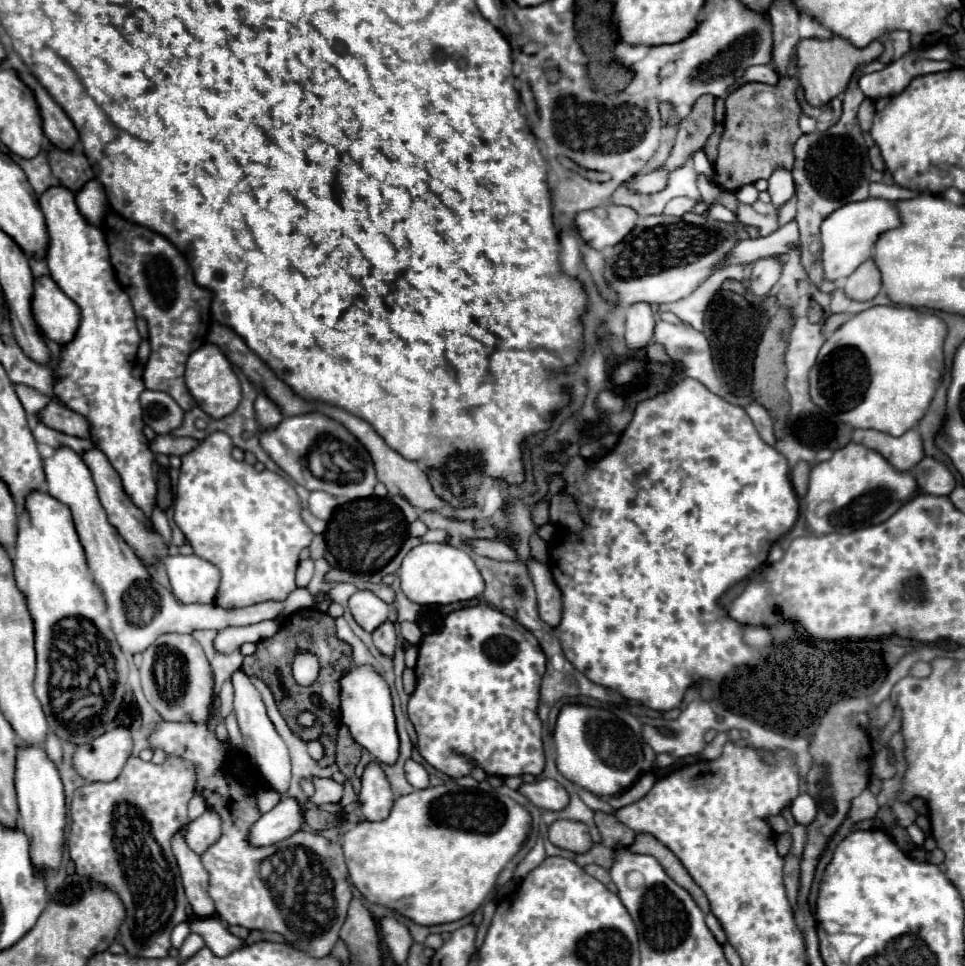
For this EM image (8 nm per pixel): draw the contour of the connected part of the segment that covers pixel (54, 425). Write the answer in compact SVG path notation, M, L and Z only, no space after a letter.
M50 401L48 407L44 407L44 411L40 411L40 423L48 425L50 429L62 431L66 435L88 437L88 421L82 415L68 411L68 407L60 405L58 401Z

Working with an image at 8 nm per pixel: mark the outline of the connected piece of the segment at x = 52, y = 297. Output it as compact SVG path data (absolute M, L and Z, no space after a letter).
M52 277L34 281L32 311L40 331L58 345L70 343L72 335L76 335L76 327L80 327L80 311L76 311L76 303L60 291Z

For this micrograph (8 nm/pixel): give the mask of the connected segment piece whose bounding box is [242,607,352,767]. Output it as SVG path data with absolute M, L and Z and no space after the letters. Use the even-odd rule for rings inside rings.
M308 607L304 611L296 611L290 617L286 617L286 621L280 625L280 631L274 637L260 641L256 645L256 653L250 655L250 657L244 657L244 663L242 663L242 671L246 675L262 679L272 689L276 705L278 705L280 713L284 715L292 733L300 735L300 739L304 739L304 741L318 739L324 745L324 757L320 759L322 767L332 765L334 759L336 759L336 733L338 733L338 727L340 727L340 677L352 665L350 653L352 653L350 645L336 637L334 619L328 613L324 613L316 607ZM296 647L302 649L302 651L312 651L318 657L320 675L318 675L316 683L312 683L310 687L300 687L298 685L298 697L290 697L290 699L294 699L292 705L282 705L284 699L288 699L288 691L284 691L280 675L292 675L290 665L294 661ZM302 711L310 711L316 717L312 727L302 727L298 723L296 717Z

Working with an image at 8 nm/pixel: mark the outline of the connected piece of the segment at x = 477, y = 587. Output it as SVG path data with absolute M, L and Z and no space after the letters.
M420 543L402 561L398 569L404 595L418 605L446 605L454 601L468 601L480 597L484 579L470 555L448 543Z

